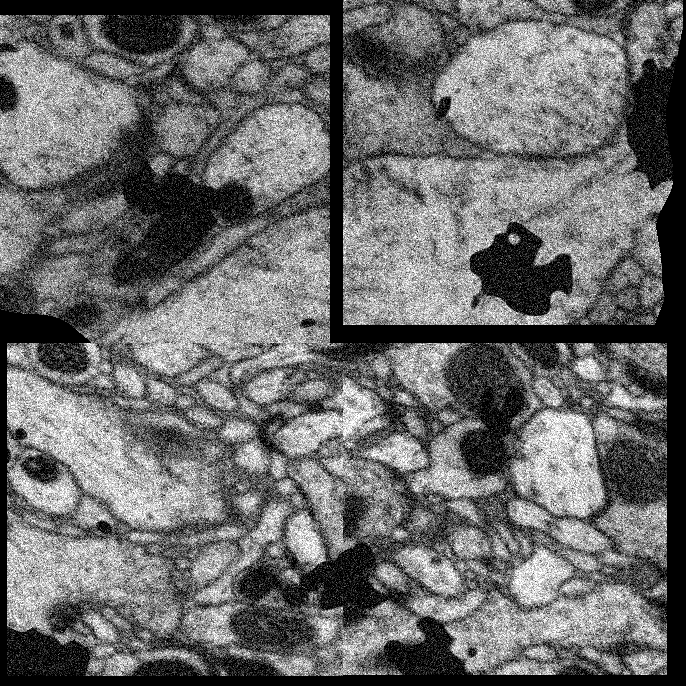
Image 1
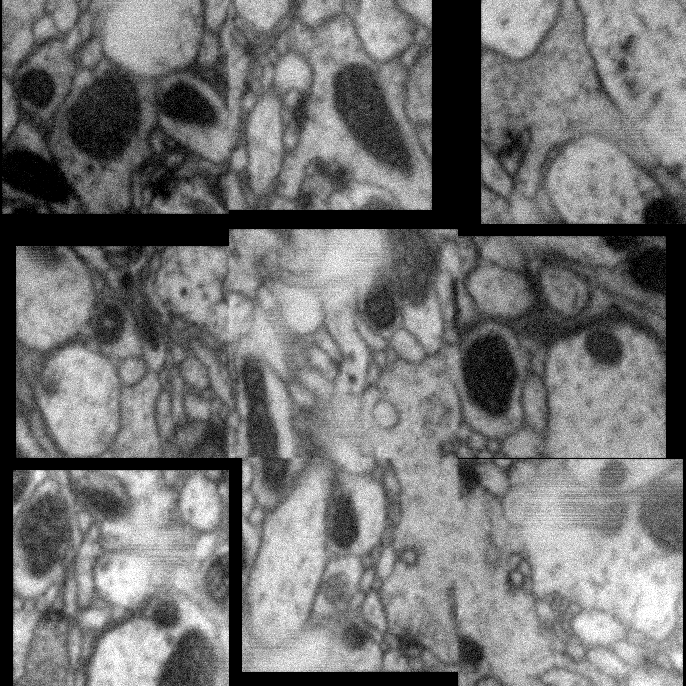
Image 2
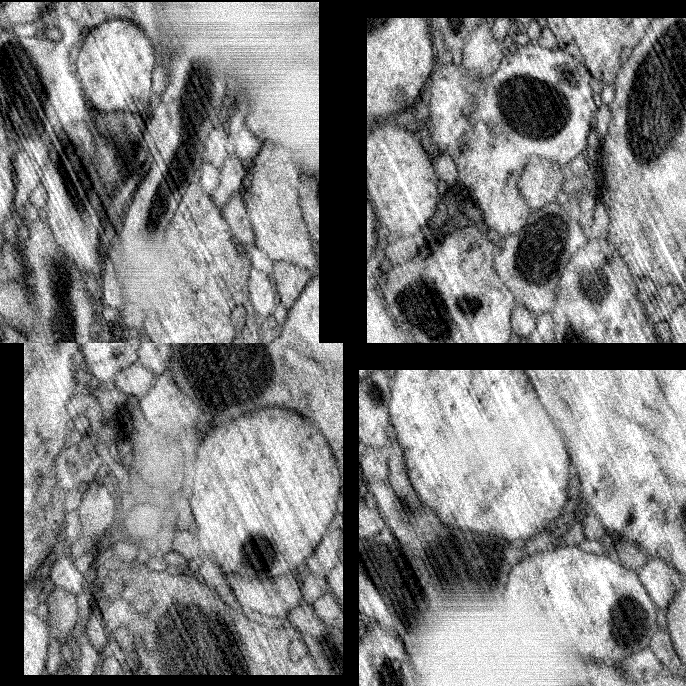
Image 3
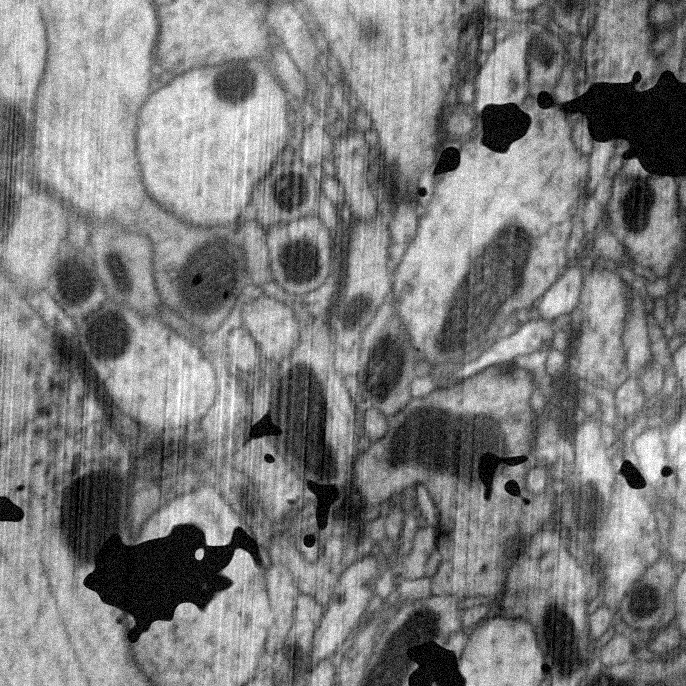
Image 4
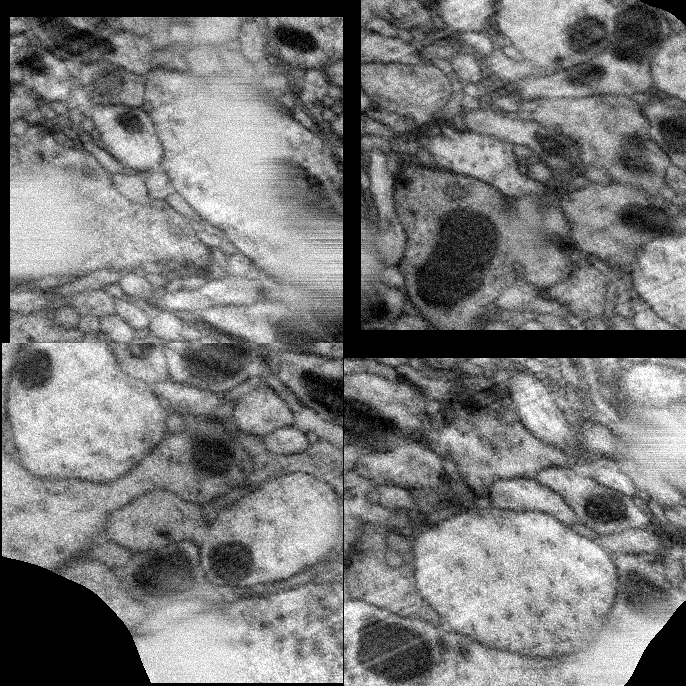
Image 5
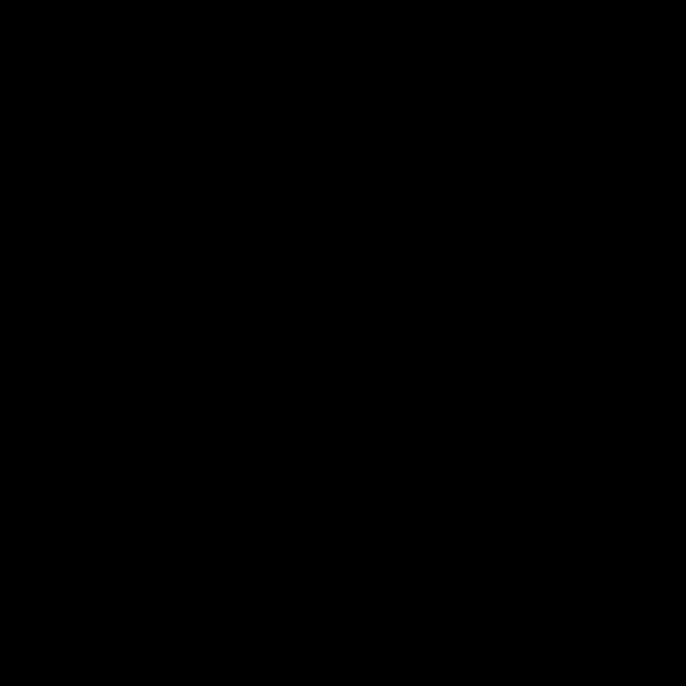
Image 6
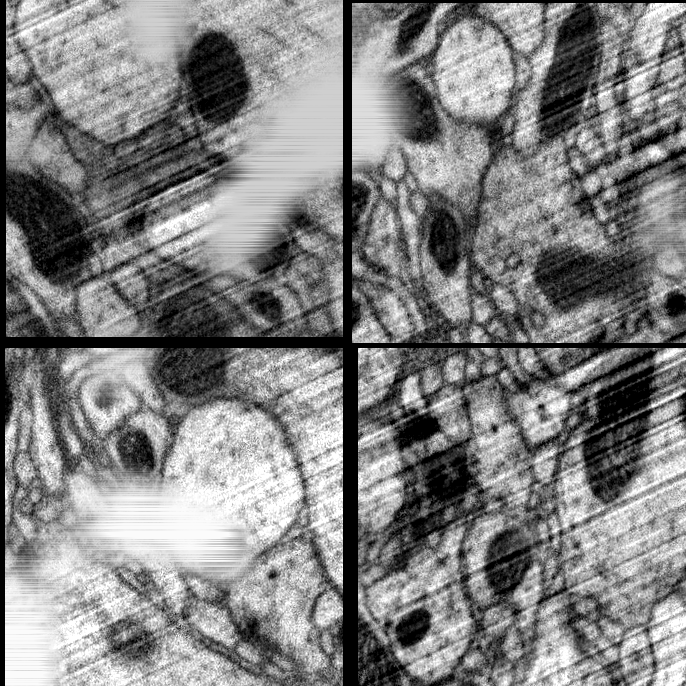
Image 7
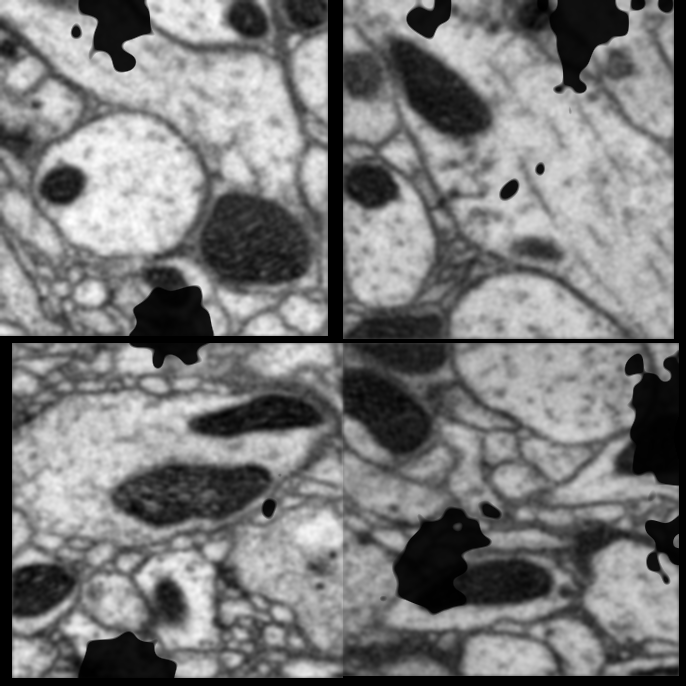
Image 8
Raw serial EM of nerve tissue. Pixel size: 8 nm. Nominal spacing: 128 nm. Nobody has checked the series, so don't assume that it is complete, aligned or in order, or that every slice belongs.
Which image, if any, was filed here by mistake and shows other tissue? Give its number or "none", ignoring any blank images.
none

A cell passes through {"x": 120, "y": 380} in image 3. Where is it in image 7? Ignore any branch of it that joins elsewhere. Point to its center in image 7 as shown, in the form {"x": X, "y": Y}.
{"x": 106, "y": 402}

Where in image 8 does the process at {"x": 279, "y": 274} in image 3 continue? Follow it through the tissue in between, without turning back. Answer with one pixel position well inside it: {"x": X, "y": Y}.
{"x": 327, "y": 469}

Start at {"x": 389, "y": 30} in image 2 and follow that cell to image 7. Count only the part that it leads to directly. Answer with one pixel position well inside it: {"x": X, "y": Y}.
{"x": 12, "y": 60}

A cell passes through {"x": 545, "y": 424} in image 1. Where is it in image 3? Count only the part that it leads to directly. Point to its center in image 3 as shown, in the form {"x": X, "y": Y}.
{"x": 114, "y": 65}

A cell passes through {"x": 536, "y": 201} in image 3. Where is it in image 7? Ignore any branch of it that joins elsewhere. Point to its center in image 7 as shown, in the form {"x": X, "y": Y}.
{"x": 496, "y": 459}

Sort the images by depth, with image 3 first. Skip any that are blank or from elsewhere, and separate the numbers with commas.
3, 8, 7, 4, 5, 1, 2

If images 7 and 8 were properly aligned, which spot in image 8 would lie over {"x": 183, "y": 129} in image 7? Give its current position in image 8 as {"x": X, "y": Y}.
{"x": 473, "y": 273}

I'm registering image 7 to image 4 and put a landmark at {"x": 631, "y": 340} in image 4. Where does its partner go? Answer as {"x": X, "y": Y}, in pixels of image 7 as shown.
{"x": 468, "y": 435}

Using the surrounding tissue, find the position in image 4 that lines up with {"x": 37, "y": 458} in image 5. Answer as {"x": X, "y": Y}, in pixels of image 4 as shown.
{"x": 142, "y": 118}

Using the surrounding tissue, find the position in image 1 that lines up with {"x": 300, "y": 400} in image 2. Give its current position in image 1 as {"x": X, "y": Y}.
{"x": 190, "y": 489}

